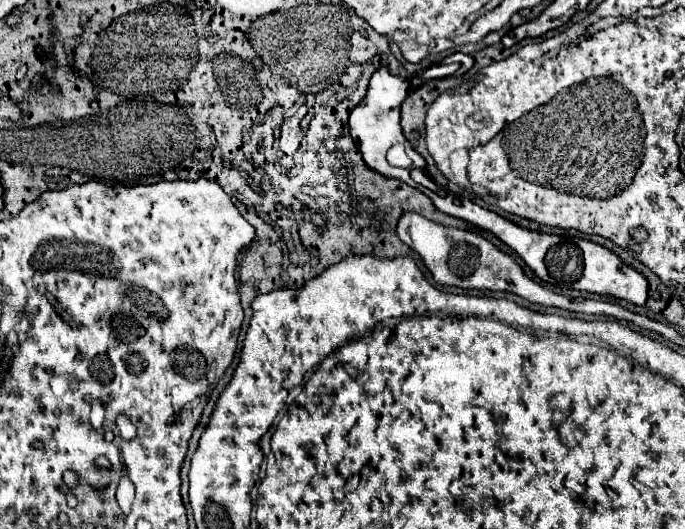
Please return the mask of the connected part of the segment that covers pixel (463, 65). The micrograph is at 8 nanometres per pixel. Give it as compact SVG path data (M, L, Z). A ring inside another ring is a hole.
M456 52L456 54L448 56L448 58L444 58L444 64L452 64L452 62L458 62L458 64L460 64L460 68L456 70L456 74L454 74L454 76L462 76L464 72L468 72L468 70L473 67L474 58L472 58L470 54L462 54L462 52Z

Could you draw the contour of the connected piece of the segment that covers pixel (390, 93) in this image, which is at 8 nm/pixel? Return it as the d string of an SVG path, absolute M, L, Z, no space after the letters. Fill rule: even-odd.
M380 68L374 72L374 76L370 78L370 86L368 86L368 94L366 98L350 112L350 134L358 144L358 150L364 156L364 162L368 164L368 168L394 178L394 166L388 164L386 160L386 152L392 144L408 144L406 136L402 134L400 128L400 106L408 96L408 90L412 88L412 80L410 78L402 78L402 76L394 76L390 74L388 68Z

